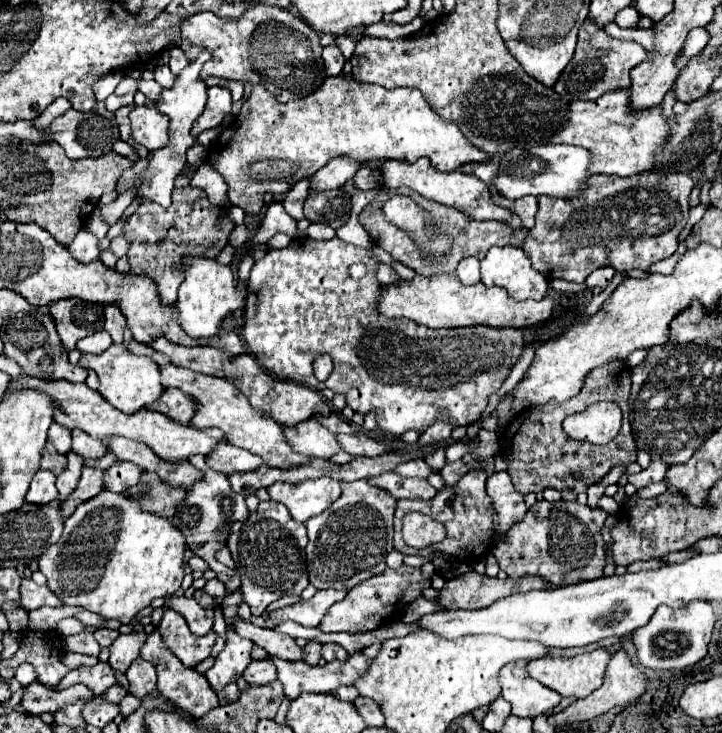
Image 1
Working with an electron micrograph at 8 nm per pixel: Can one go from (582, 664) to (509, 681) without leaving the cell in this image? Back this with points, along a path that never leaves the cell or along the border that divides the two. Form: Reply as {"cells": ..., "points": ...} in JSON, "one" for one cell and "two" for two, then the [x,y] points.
{"cells":"two","points":[[530,676],[550,688],[550,690],[558,692],[563,697]]}

